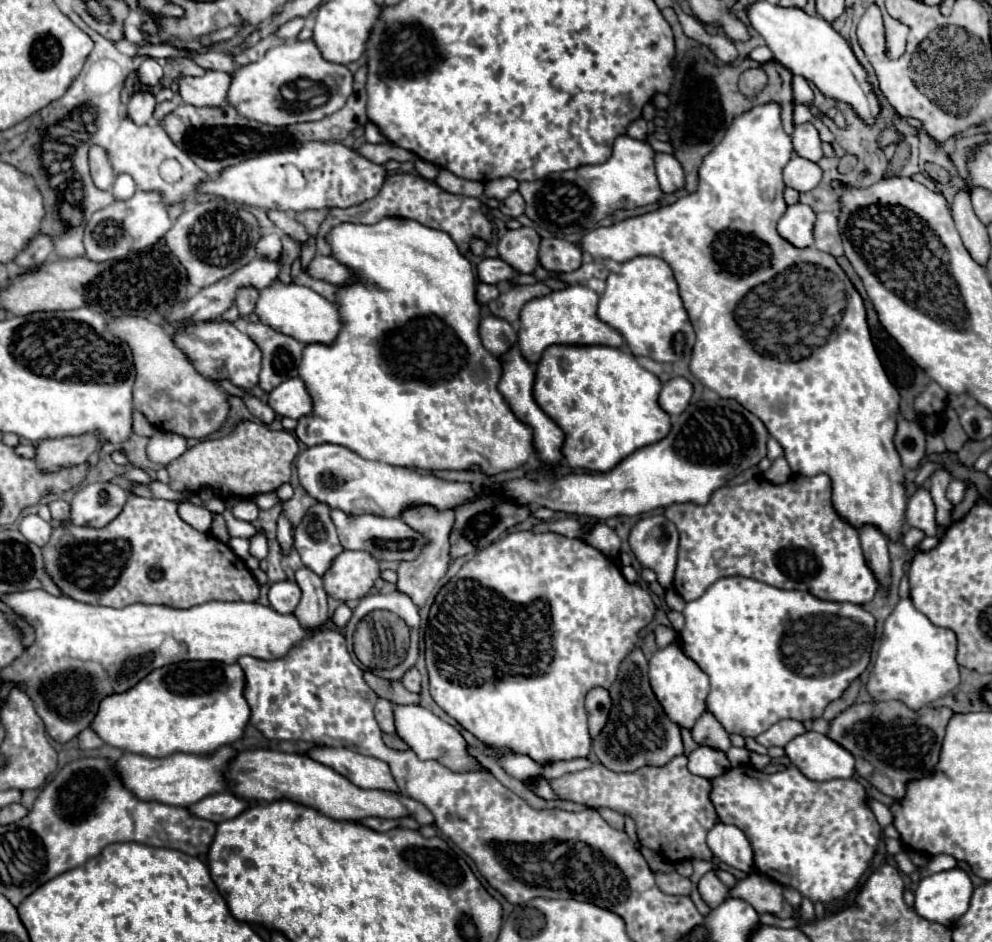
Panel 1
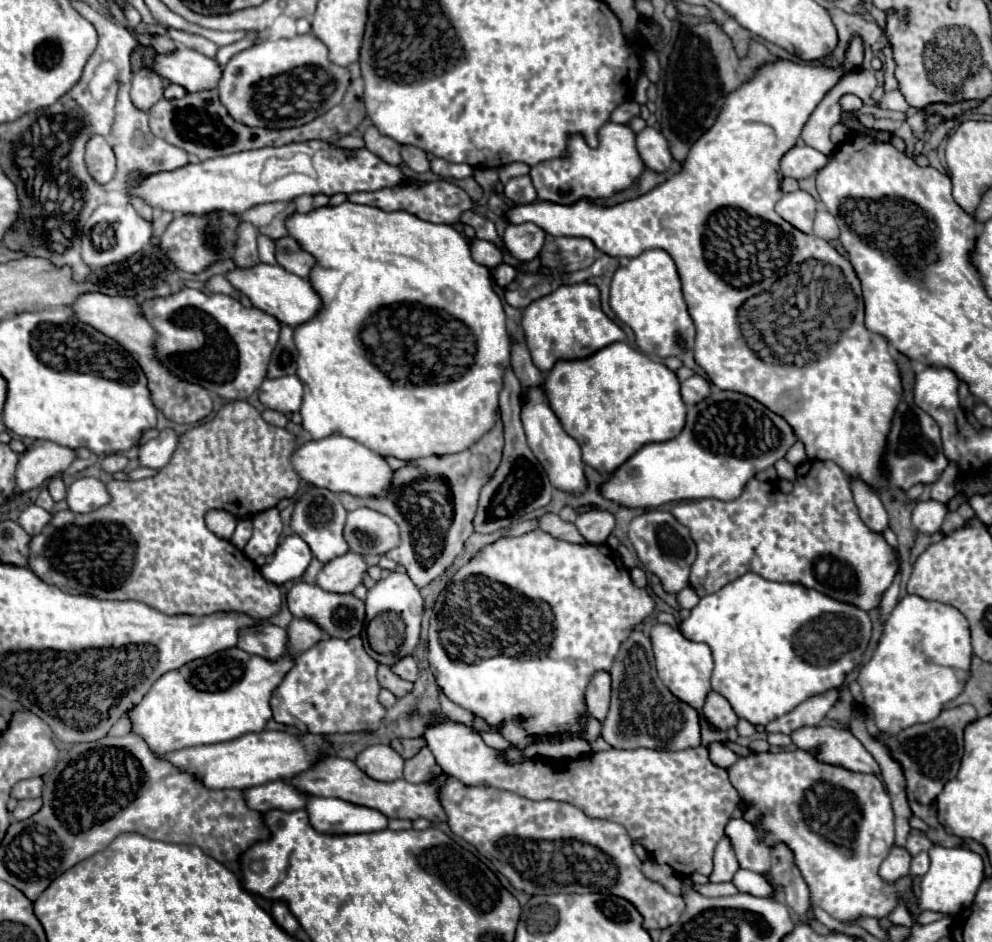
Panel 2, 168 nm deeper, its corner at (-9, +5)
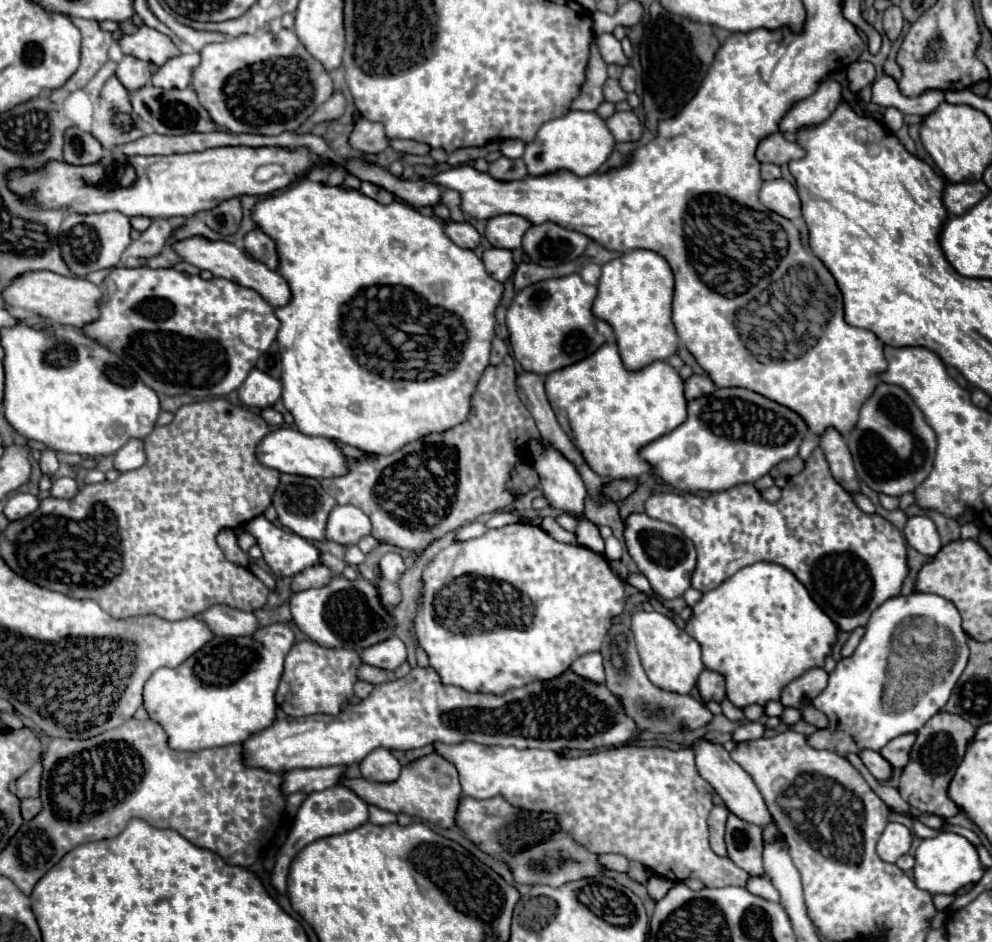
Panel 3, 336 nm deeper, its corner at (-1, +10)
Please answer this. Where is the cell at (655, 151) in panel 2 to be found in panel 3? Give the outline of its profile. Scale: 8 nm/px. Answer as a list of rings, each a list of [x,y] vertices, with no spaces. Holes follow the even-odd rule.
[[[617,110],[613,116],[605,118],[605,124],[617,142],[637,140],[641,136],[641,122],[633,112]]]

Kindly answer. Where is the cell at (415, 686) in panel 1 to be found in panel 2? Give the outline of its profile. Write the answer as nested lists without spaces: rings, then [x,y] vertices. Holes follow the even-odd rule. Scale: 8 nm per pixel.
[[[403,657],[403,659],[397,661],[391,669],[393,669],[393,673],[397,673],[401,679],[411,681],[411,683],[419,677],[419,665],[417,665],[417,661],[415,661],[413,657]]]

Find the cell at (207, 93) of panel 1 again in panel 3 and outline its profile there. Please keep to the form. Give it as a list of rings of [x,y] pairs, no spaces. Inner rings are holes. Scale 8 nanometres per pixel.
[[[141,26],[133,34],[123,34],[119,38],[119,46],[123,54],[131,54],[145,62],[155,62],[157,66],[165,64],[169,58],[177,56],[175,44],[161,32],[155,32],[149,26]]]

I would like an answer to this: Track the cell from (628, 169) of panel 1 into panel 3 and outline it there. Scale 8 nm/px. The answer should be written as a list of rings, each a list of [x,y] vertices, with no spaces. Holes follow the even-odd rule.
[[[567,112],[565,116],[553,118],[545,122],[535,140],[525,144],[523,162],[531,176],[541,176],[545,172],[555,170],[571,170],[577,176],[589,176],[591,172],[597,172],[597,168],[607,160],[615,144],[615,138],[611,136],[609,128],[605,126],[605,120],[599,118],[595,112]]]

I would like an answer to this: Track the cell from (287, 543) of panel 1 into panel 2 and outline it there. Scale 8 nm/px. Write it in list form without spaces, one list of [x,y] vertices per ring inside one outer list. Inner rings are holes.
[[[289,535],[277,547],[273,563],[261,567],[261,573],[271,583],[281,585],[281,583],[287,583],[291,579],[299,579],[303,575],[303,571],[307,569],[311,557],[313,557],[313,553],[301,537]]]

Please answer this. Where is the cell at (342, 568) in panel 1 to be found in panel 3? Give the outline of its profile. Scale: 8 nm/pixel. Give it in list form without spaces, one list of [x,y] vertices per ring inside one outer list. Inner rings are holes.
[[[311,566],[291,580],[291,592],[301,592],[307,588],[319,588],[325,586],[331,580],[331,570],[327,566]]]

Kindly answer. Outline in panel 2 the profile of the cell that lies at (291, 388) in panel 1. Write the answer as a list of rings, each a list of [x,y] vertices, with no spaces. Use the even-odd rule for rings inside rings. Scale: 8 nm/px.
[[[297,375],[265,379],[259,389],[259,401],[281,413],[293,413],[301,409],[303,401],[303,383]]]

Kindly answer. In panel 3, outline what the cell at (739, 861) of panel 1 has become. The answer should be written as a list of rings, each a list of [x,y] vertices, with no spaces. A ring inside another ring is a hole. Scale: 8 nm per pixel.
[[[735,814],[727,818],[725,830],[727,856],[751,876],[765,876],[763,872],[763,828],[759,824],[747,824]]]

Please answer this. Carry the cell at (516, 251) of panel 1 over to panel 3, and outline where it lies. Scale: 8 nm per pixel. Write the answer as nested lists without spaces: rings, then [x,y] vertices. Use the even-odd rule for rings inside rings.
[[[499,214],[487,220],[485,226],[485,238],[495,246],[495,248],[507,248],[515,250],[521,248],[521,238],[531,226],[529,220],[517,214]]]

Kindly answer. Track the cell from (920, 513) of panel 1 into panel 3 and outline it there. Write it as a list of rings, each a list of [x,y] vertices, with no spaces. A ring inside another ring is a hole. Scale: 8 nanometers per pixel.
[[[913,516],[905,526],[905,540],[919,554],[933,558],[941,550],[941,540],[935,524],[927,516]]]

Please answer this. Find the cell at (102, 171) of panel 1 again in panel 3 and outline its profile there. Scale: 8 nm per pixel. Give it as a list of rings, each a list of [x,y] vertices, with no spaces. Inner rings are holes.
[[[79,128],[65,130],[65,146],[63,146],[63,160],[67,164],[95,164],[103,156],[103,146],[87,132]]]

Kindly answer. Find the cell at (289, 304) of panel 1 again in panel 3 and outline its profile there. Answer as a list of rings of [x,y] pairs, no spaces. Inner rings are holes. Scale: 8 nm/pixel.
[[[191,236],[185,240],[177,240],[171,244],[171,250],[185,262],[201,268],[201,270],[209,270],[213,276],[217,278],[225,278],[231,282],[237,282],[241,286],[253,288],[255,292],[259,292],[271,306],[285,306],[291,298],[289,286],[287,282],[281,278],[279,272],[269,270],[265,264],[259,264],[257,260],[253,260],[251,256],[247,256],[239,246],[225,242],[225,240],[209,240],[205,236]]]

